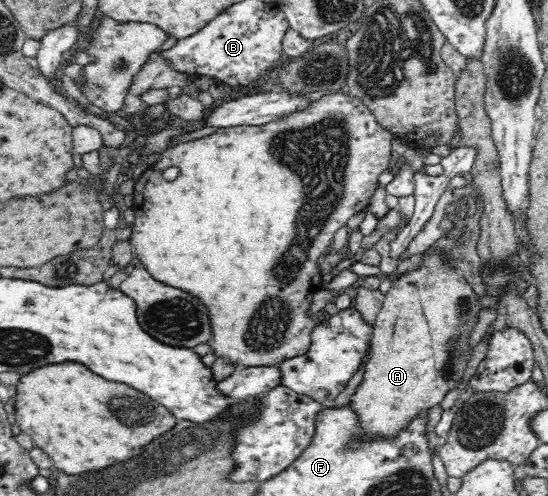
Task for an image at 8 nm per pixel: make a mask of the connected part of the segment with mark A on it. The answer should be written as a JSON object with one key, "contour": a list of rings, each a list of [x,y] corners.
{"contour":[[[436,250],[432,254],[424,252],[414,270],[408,270],[393,279],[375,318],[370,348],[372,352],[362,374],[362,382],[349,401],[352,413],[358,418],[358,432],[348,442],[350,449],[356,450],[364,442],[376,438],[390,441],[408,430],[413,421],[429,418],[430,410],[441,404],[450,390],[458,387],[464,370],[468,370],[474,344],[472,334],[480,322],[478,314],[482,309],[482,298],[474,292],[472,284],[454,264],[450,250]]]}

